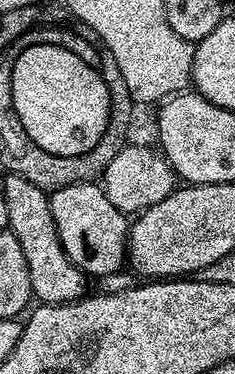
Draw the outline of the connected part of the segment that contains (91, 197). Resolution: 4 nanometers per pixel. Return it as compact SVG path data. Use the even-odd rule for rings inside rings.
M96 182L69 185L50 194L49 201L62 248L86 276L111 275L125 267L129 219L109 201L102 186Z

